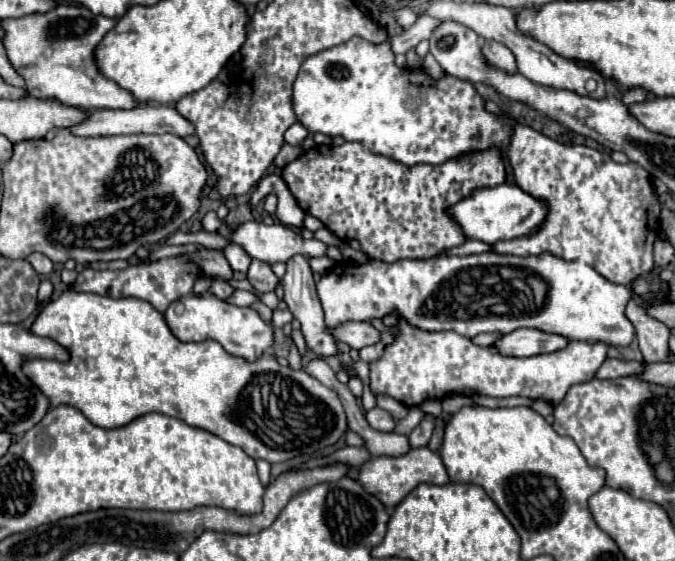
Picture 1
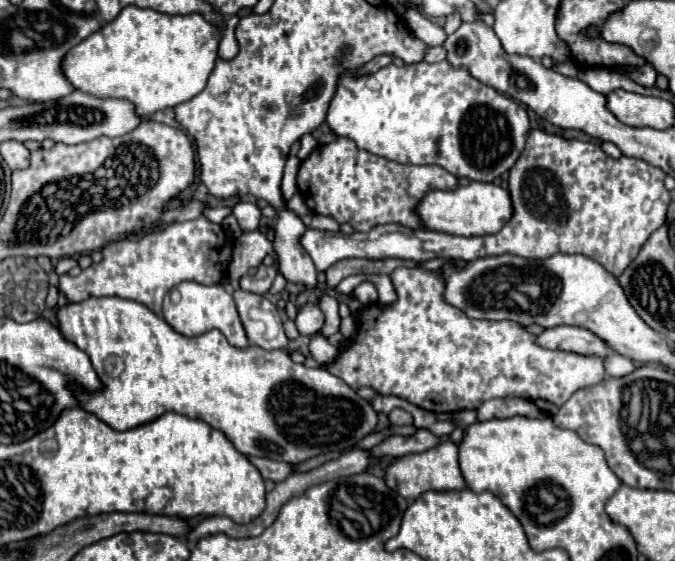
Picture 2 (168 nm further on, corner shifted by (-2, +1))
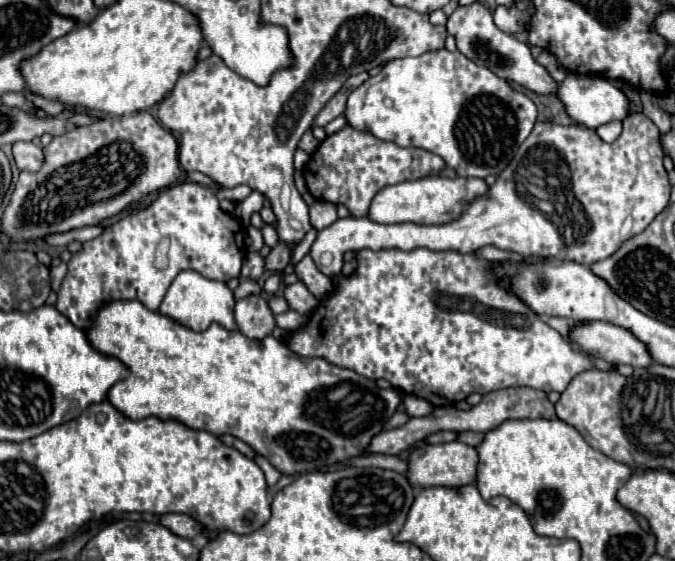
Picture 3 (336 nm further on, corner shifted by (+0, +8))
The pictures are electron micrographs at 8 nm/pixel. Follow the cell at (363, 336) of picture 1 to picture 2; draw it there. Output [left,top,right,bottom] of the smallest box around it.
[296,302,324,336]

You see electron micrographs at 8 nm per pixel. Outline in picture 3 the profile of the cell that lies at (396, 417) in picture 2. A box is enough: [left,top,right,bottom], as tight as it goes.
[404,395,432,417]

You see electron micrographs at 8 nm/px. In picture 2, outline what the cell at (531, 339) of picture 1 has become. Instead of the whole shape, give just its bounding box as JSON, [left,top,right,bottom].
[538,326,612,360]

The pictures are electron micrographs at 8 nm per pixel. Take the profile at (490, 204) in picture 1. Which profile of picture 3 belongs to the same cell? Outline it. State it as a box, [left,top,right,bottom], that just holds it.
[368,177,488,225]

